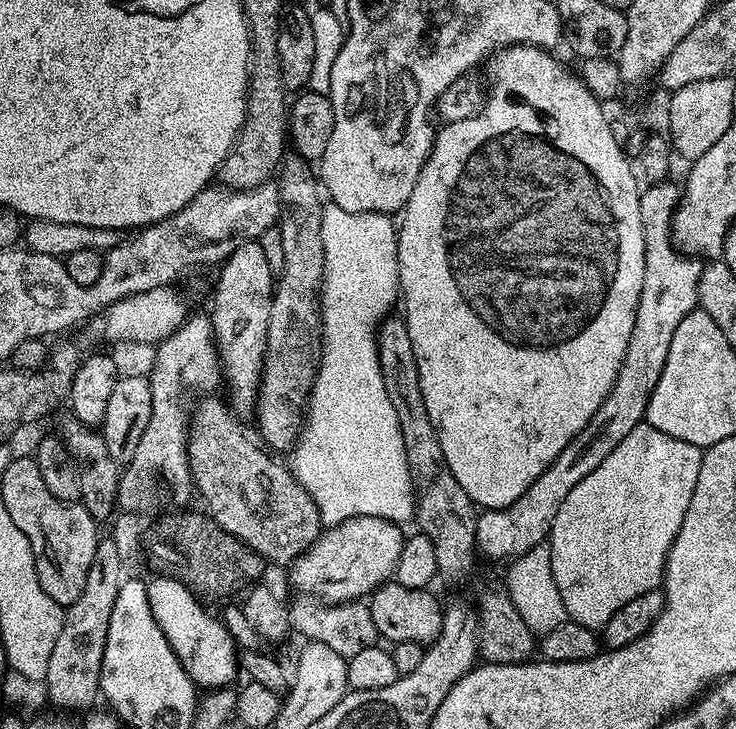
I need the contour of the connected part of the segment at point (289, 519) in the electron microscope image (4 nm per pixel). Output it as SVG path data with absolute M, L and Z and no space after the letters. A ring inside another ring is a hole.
M208 394L197 399L188 421L188 469L195 491L198 496L200 492L207 514L222 530L240 539L269 565L291 565L293 560L308 551L308 547L320 537L322 525L318 506L312 495L292 475L291 467L287 463L279 464L275 460L277 457L255 440L256 445L248 437L247 430L240 425L243 423L236 413L223 399L220 401L217 398L217 395Z

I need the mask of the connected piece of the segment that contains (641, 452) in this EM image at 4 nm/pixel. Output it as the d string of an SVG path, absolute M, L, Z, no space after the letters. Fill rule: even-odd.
M642 422L634 426L634 430L630 430L630 434L626 434L626 438L622 438L622 442L618 442L618 446L614 446L614 450L610 450L610 454L606 454L606 458L602 458L602 462L598 462L598 466L594 466L594 470L590 470L590 474L586 474L586 478L582 478L582 482L578 482L574 490L570 490L570 494L566 494L562 506L558 506L558 514L554 514L552 531L549 532L546 543L550 550L554 582L558 586L558 594L562 594L562 602L566 606L568 620L571 623L581 624L593 630L603 629L604 624L610 622L610 618L614 618L614 614L618 614L622 606L626 606L626 602L634 602L634 598L647 592L655 592L661 587L664 579L664 564L668 561L668 551L678 534L682 518L686 518L690 498L694 498L694 486L698 486L698 470L702 470L705 449L686 442L683 435L671 436L670 433L663 432L662 429L648 423Z

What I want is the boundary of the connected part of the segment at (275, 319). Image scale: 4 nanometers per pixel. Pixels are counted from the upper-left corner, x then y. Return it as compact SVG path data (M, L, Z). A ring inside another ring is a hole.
M297 155L287 157L278 178L283 266L279 271L267 330L267 353L256 419L261 441L274 452L291 451L303 423L304 407L320 364L322 343L319 289L325 269L323 216L325 203L311 165Z

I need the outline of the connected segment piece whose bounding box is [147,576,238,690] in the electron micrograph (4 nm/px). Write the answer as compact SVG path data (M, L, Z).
M160 576L147 581L147 601L155 621L197 687L204 690L229 687L234 682L236 668L238 672L235 641L221 619L206 612L204 604L190 586L172 577Z

